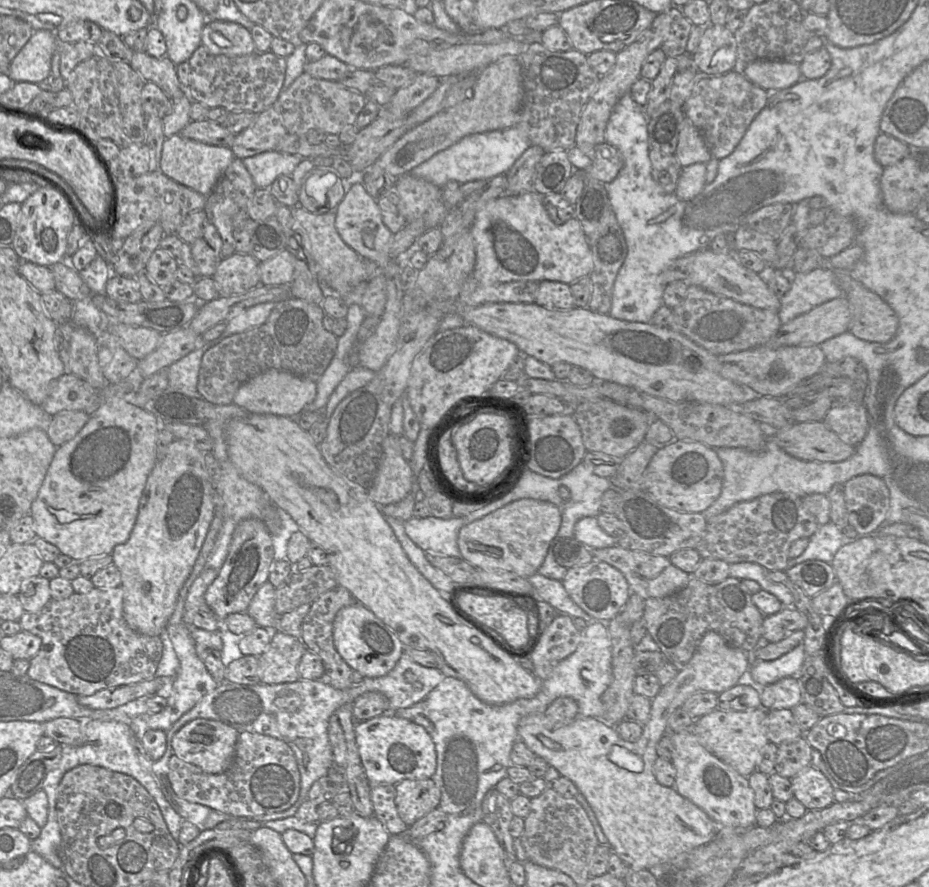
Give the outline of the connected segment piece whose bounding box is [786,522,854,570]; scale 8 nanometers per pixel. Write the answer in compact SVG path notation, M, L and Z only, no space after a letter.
M829 522L821 525L816 533L809 538L809 544L805 551L797 558L789 559L786 570L808 560L820 560L831 564L837 551L843 545L853 541L844 536L841 529L834 523Z

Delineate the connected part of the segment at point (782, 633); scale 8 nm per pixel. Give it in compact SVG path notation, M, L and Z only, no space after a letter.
M792 605L784 606L778 613L765 616L762 625L762 641L776 643L798 630L805 630L807 617Z

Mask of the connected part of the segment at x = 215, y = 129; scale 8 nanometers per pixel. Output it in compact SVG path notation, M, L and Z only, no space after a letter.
M209 119L190 121L178 134L194 141L229 148L236 135L221 126L220 123Z

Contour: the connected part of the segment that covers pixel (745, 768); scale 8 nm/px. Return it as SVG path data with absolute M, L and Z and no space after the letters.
M763 708L741 712L715 709L694 722L692 731L700 743L713 755L748 777L757 771L762 750L769 743L766 728L767 710Z

